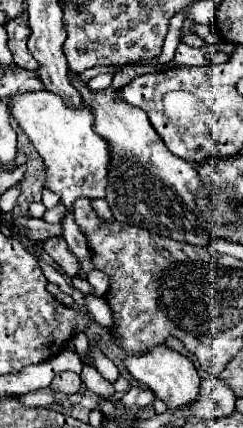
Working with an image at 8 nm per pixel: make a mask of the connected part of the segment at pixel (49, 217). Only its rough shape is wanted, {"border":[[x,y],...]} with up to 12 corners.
{"border":[[58,202],[54,208],[44,212],[42,220],[50,224],[62,222],[64,204]]}

